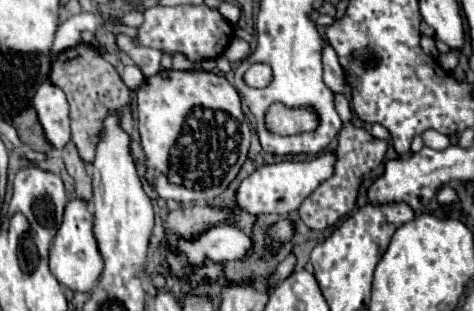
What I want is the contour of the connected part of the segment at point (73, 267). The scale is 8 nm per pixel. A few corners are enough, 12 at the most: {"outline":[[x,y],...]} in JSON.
{"outline":[[73,196],[49,250],[61,284],[89,292],[103,272],[89,202]]}

